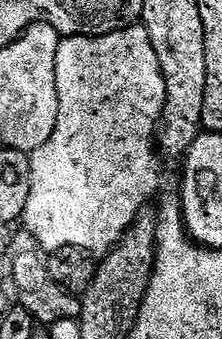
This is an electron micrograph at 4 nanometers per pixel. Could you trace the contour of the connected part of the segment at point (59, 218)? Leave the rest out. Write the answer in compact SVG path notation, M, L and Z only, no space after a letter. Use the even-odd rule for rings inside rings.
M137 23L131 25L129 29L119 29L113 33L107 33L101 37L65 37L60 42L58 47L58 59L56 60L56 90L58 91L58 123L54 123L54 135L48 140L44 145L44 148L41 152L35 154L34 157L34 172L30 175L30 181L32 186L30 187L30 199L26 199L26 207L28 212L26 214L26 229L35 233L36 237L40 242L43 242L43 246L46 250L51 251L57 249L58 247L82 247L87 253L93 255L106 255L110 250L117 245L118 242L122 239L122 235L129 229L136 220L137 217L141 216L144 204L155 195L156 192L160 189L160 161L156 158L156 153L158 154L158 126L160 124L160 117L164 113L164 104L166 103L166 79L162 75L160 70L160 64L158 63L158 55L154 55L154 47L150 43L150 35L145 31L143 24Z

